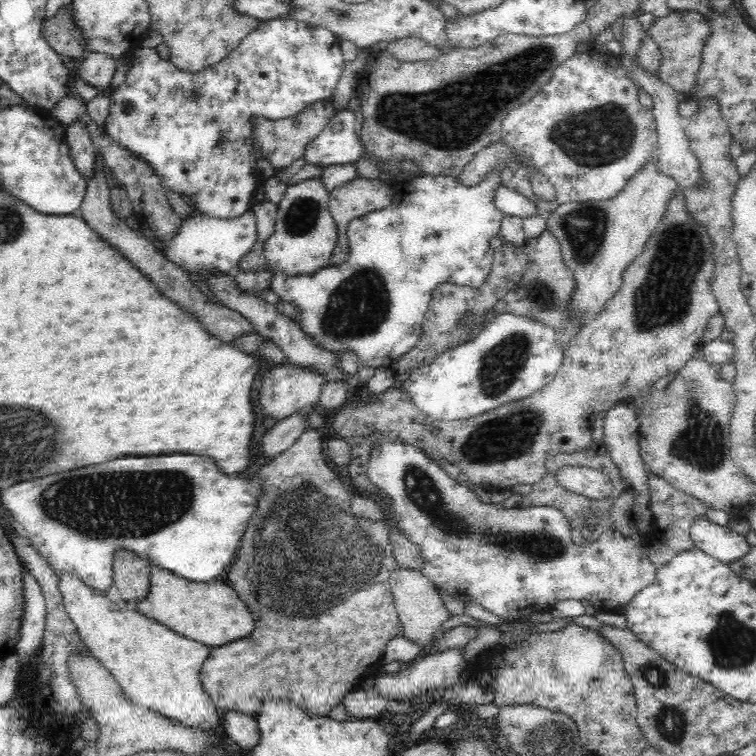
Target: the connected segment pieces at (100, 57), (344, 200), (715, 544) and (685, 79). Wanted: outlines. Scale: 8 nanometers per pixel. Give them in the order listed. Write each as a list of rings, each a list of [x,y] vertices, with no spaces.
[[[92,53],[82,59],[78,78],[97,90],[106,90],[111,87],[114,72],[116,72],[116,59],[108,54]]]
[[[356,177],[350,182],[341,184],[338,188],[334,188],[332,192],[329,192],[329,211],[331,212],[334,223],[336,223],[336,246],[330,254],[330,265],[335,267],[342,264],[350,254],[349,239],[347,238],[347,228],[350,221],[364,216],[372,211],[379,211],[386,208],[394,198],[394,191],[390,189],[390,186],[386,185],[377,179],[366,179],[364,177]]]
[[[698,518],[693,522],[689,534],[699,550],[726,565],[733,560],[741,559],[750,548],[742,534],[737,534],[729,529],[729,526],[713,524],[707,518]]]
[[[694,11],[670,12],[662,18],[653,17],[650,29],[645,30],[652,41],[659,46],[662,58],[659,78],[668,84],[677,94],[688,93],[696,86],[697,74],[702,64],[704,44],[712,34],[709,20],[703,14]]]

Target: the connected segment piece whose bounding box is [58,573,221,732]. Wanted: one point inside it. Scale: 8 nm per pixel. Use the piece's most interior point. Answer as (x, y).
(156, 668)

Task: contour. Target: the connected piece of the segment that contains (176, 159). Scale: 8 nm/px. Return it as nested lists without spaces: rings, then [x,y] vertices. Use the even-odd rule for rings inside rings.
[[[271,19],[266,22],[260,23],[259,26],[251,34],[248,34],[240,46],[230,52],[224,60],[218,62],[216,66],[200,71],[197,73],[191,73],[178,69],[175,65],[170,63],[169,58],[162,58],[156,48],[142,48],[136,50],[132,56],[132,66],[128,70],[128,76],[126,76],[126,82],[122,86],[118,86],[118,90],[114,90],[114,94],[111,94],[111,105],[109,115],[105,124],[105,130],[109,133],[110,138],[115,140],[122,148],[126,148],[129,152],[133,153],[133,156],[140,157],[140,160],[149,164],[152,167],[153,172],[159,176],[162,188],[170,188],[170,190],[176,190],[178,194],[181,194],[183,198],[193,200],[196,207],[201,212],[207,212],[208,215],[217,216],[217,218],[238,218],[242,212],[247,211],[251,206],[252,192],[255,192],[256,186],[258,186],[258,172],[256,172],[256,158],[252,154],[252,116],[262,116],[268,120],[278,120],[288,118],[288,116],[294,116],[298,112],[302,112],[304,108],[311,106],[313,103],[325,100],[328,97],[332,97],[332,92],[337,86],[340,74],[347,64],[344,61],[341,49],[340,39],[335,36],[326,28],[321,28],[320,25],[312,25],[310,23],[284,20],[284,19]],[[223,138],[223,145],[218,147],[218,140]]]

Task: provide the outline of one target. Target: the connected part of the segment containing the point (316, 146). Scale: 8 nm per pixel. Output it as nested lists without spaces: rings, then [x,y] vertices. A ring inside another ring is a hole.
[[[350,106],[335,111],[326,126],[312,142],[306,144],[301,155],[308,165],[330,167],[356,163],[363,154],[369,156],[354,133],[354,110]]]

